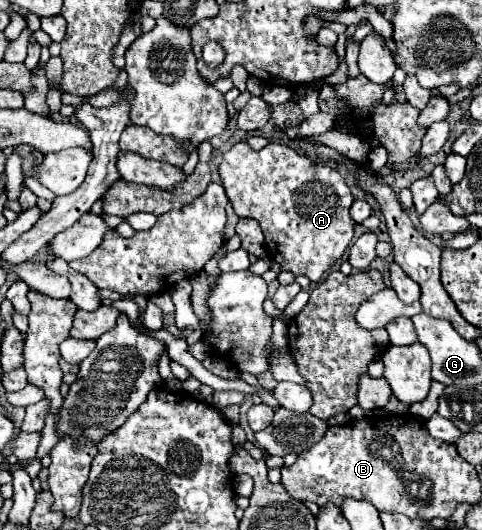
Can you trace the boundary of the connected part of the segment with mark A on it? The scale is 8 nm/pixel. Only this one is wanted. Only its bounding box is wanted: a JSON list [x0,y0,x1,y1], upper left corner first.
[220,141,356,283]

